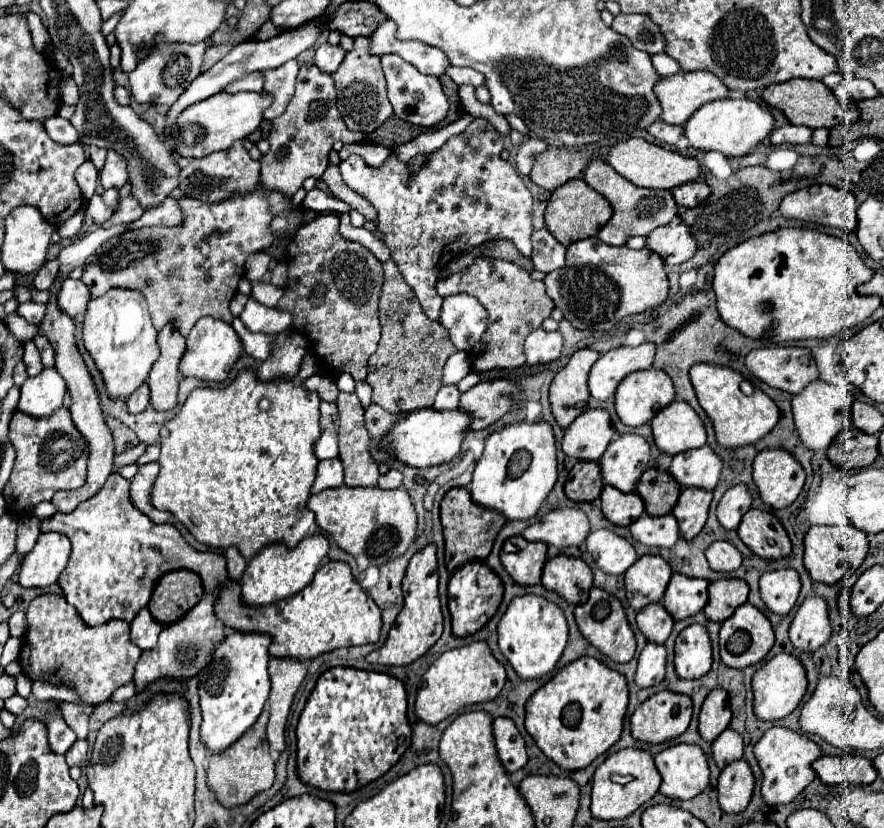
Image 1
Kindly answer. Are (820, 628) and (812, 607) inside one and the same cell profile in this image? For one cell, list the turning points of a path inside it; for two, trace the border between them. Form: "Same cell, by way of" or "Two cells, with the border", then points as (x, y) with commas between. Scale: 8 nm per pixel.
Same cell, by way of (819, 616)

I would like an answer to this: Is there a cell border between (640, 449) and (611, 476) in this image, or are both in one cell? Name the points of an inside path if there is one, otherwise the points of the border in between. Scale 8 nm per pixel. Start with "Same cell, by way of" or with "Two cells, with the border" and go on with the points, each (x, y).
Same cell, by way of (622, 460)

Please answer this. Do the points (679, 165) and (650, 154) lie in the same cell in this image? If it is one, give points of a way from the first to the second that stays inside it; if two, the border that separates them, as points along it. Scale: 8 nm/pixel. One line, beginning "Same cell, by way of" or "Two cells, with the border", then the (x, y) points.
Same cell, by way of (665, 156)

